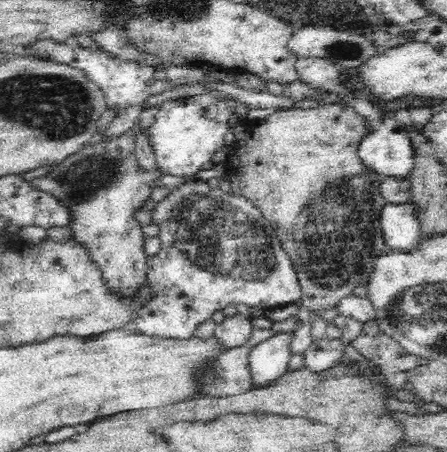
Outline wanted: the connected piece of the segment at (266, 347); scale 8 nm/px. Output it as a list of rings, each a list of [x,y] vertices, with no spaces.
[[[278,333],[276,338],[266,339],[252,346],[247,354],[250,370],[250,388],[270,386],[279,376],[288,372],[287,365],[292,356],[289,352],[291,333]]]

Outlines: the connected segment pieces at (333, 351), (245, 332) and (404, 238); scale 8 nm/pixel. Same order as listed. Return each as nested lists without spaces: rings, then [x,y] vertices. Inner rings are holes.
[[[327,338],[313,341],[304,353],[300,354],[304,358],[304,366],[314,374],[324,372],[338,364],[343,357],[343,344],[341,340],[329,340]]]
[[[236,314],[215,326],[213,338],[222,350],[230,351],[248,344],[253,327],[245,317]]]
[[[410,203],[388,204],[378,214],[379,236],[389,250],[409,251],[420,242],[418,221]]]

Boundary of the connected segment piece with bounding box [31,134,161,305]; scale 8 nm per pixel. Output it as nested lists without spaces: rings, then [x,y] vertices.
[[[122,134],[108,144],[86,145],[57,163],[45,177],[31,181],[38,190],[53,194],[72,207],[73,238],[86,249],[86,258],[98,269],[103,288],[122,296],[118,301],[126,301],[126,305],[136,302],[147,282],[149,266],[149,258],[142,251],[146,238],[132,212],[150,197],[150,184],[161,176],[158,169],[150,172],[138,169],[134,148],[135,140],[130,134]]]

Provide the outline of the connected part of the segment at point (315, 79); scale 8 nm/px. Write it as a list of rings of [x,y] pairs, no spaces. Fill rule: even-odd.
[[[324,60],[295,61],[296,81],[314,89],[314,92],[335,92],[343,94],[344,88],[340,83],[336,65]]]

